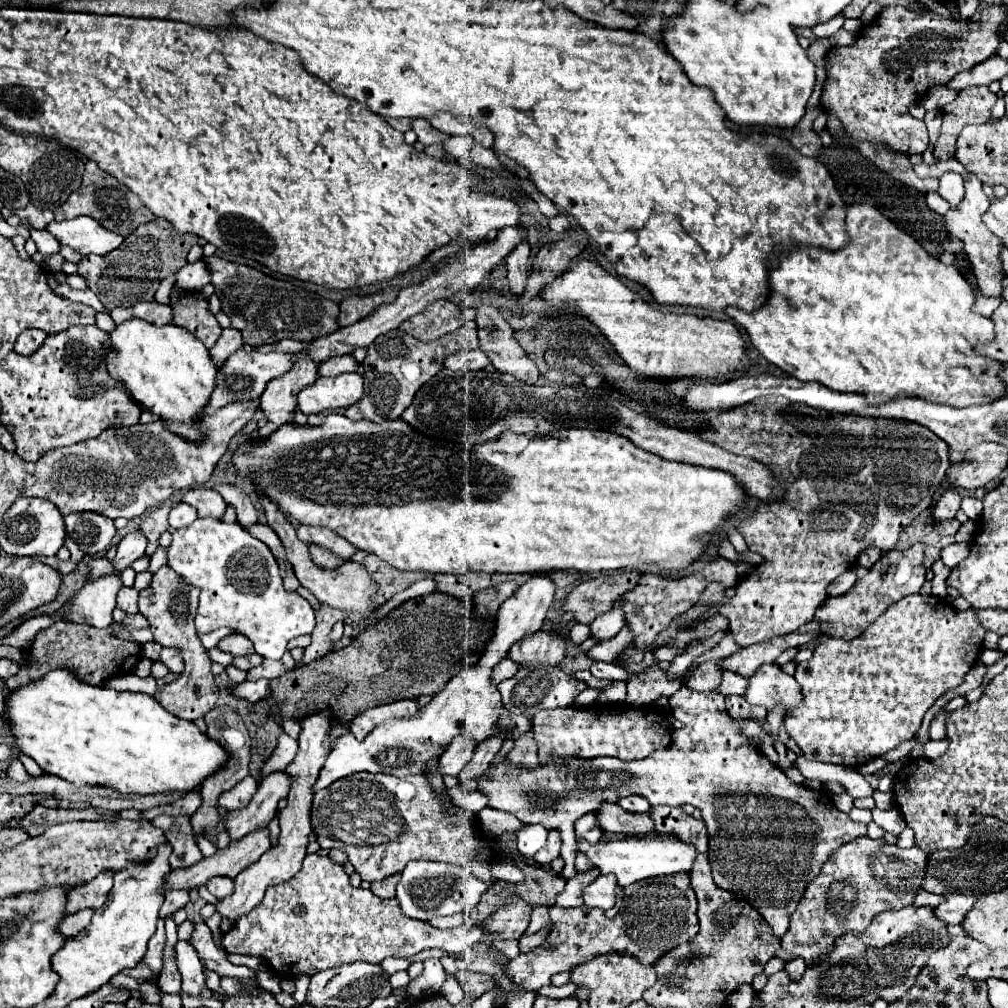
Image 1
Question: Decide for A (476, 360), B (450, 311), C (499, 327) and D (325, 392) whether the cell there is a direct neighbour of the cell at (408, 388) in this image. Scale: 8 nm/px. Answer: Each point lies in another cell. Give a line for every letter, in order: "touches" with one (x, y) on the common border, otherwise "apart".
A: touches (456, 351)
B: touches (431, 340)
C: touches (477, 337)
D: touches (361, 396)

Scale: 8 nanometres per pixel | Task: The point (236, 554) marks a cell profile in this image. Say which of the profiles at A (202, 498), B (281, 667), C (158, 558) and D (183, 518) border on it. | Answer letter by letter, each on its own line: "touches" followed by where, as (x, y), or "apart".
A: touches (210, 517)
B: touches (275, 658)
C: touches (167, 555)
D: touches (186, 526)

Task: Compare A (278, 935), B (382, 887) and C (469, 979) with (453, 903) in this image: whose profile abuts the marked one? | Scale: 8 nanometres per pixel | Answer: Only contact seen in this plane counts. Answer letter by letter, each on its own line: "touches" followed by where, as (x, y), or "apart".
A: touches (406, 914)
B: touches (396, 885)
C: apart

